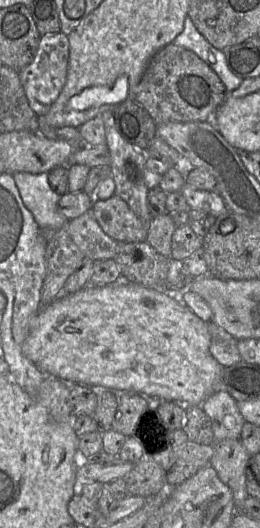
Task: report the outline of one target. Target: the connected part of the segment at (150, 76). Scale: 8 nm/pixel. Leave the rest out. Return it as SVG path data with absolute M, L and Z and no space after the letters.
M170 43L150 59L135 92L135 99L151 115L156 124L170 122L208 121L227 97L227 91L218 75L193 51Z

